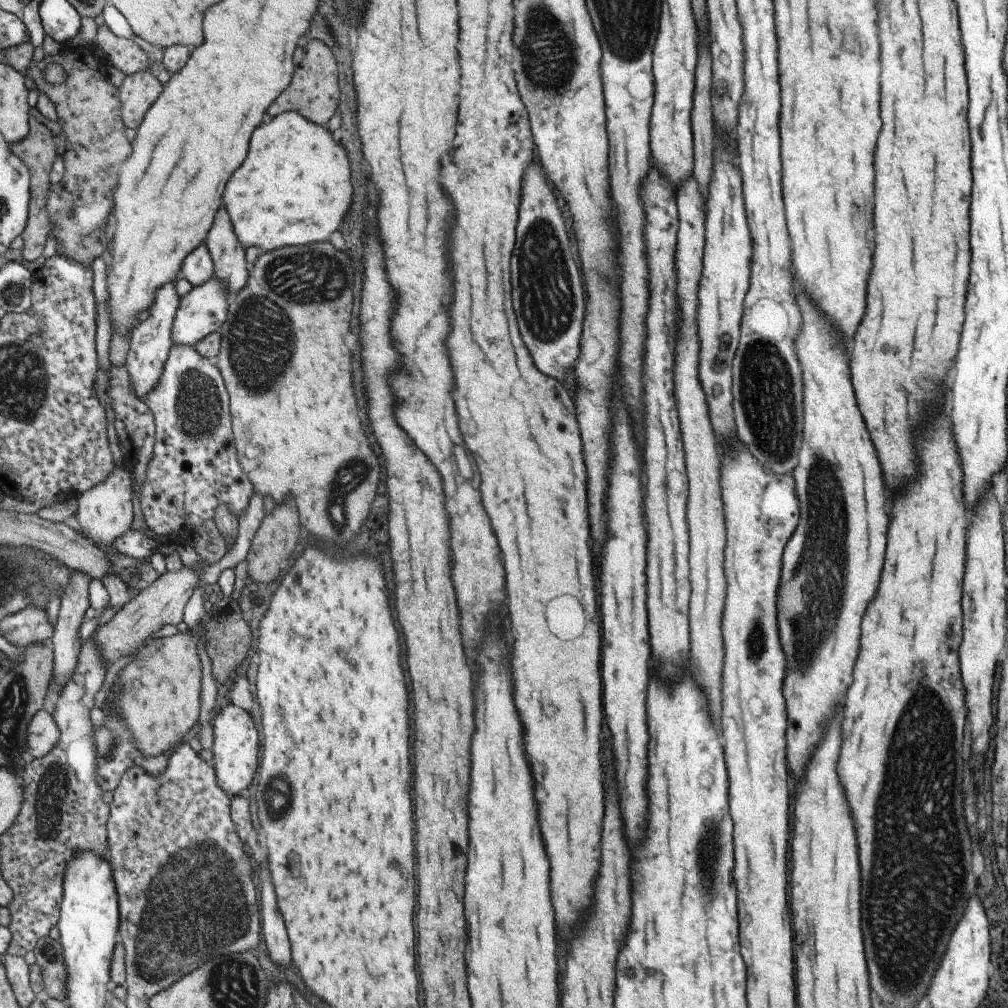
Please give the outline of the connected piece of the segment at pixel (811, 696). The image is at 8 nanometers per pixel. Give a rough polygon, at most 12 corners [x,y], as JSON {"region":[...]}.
{"region":[[798,283],[799,524],[781,556],[785,754],[803,778],[885,554],[887,492]]}

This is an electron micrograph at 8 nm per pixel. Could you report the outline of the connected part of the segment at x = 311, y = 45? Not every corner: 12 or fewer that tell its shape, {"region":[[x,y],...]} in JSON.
{"region":[[309,40],[293,52],[291,84],[267,114],[295,110],[315,124],[335,114],[337,66]]}

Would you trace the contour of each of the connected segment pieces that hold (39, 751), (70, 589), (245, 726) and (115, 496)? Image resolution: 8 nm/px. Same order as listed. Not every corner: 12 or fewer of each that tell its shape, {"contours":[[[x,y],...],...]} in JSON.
{"contours":[[[41,710],[29,726],[28,751],[44,758],[59,746],[54,714]],[[73,571],[53,644],[53,681],[65,688],[79,664],[91,578]],[[229,703],[215,713],[215,780],[243,795],[257,770],[251,716]],[[119,466],[78,498],[79,533],[113,547],[133,524],[133,482]]]}

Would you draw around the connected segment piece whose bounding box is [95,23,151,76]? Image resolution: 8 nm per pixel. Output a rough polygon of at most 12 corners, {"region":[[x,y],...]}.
{"region":[[103,23],[95,43],[125,76],[149,71],[147,52]]}

